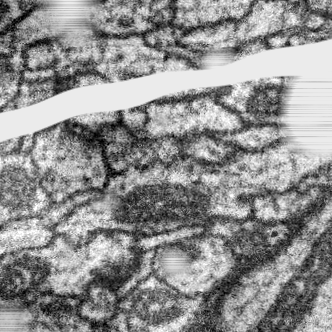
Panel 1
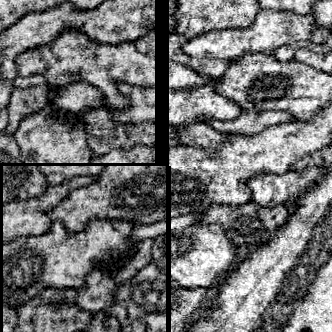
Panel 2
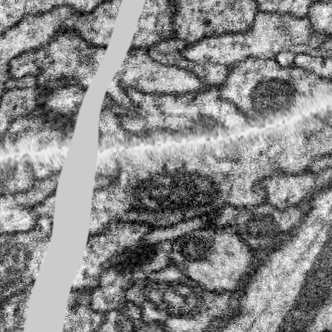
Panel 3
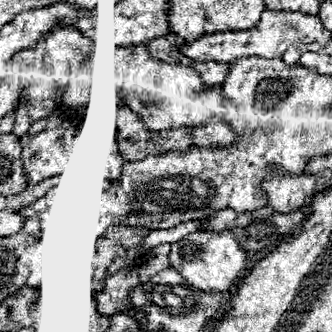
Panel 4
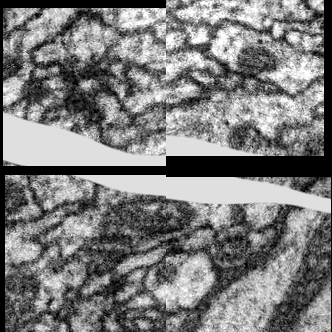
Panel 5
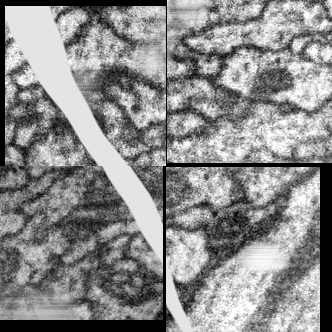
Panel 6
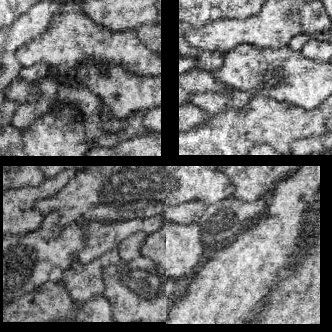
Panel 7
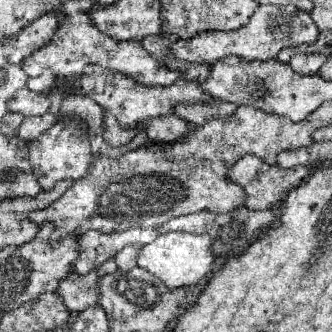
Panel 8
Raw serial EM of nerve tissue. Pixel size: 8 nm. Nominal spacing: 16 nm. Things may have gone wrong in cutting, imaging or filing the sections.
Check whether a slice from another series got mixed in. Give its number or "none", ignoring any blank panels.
none

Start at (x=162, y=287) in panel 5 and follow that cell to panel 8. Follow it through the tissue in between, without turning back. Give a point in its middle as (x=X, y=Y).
(x=181, y=260)

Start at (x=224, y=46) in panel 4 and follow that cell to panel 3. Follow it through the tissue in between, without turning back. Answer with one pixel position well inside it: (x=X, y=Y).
(x=272, y=32)

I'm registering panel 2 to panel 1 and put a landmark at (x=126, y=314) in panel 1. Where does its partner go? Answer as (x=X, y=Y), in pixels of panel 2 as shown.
(x=126, y=303)

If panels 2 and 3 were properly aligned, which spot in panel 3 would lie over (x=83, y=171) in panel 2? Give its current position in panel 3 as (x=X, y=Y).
(x=101, y=169)

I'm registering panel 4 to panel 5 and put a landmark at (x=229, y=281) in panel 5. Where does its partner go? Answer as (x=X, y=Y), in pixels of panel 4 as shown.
(x=256, y=262)

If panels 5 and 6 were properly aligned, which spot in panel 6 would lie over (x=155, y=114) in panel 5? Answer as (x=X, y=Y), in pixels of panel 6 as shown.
(x=159, y=132)

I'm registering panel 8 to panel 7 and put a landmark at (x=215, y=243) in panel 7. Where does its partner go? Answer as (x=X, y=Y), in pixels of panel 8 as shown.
(x=227, y=252)

